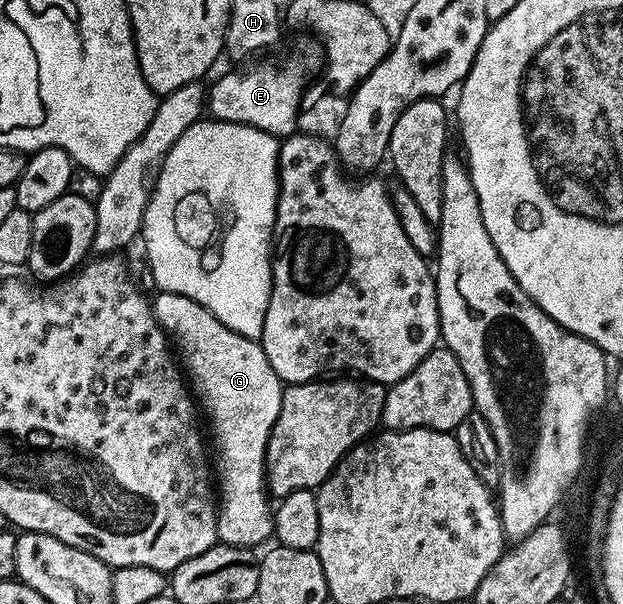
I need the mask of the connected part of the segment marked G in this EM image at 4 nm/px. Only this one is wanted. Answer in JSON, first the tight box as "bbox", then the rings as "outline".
{"bbox":[151,291,284,549],"outline":[[[160,291],[157,296],[157,299],[151,300],[152,315],[168,336],[175,354],[184,355],[183,366],[186,368],[191,390],[198,400],[198,407],[203,418],[206,423],[206,418],[208,418],[208,423],[212,426],[210,443],[211,446],[212,443],[216,446],[214,479],[218,484],[216,538],[225,547],[256,549],[259,543],[264,543],[267,539],[271,540],[274,535],[274,507],[271,502],[268,504],[270,492],[266,486],[264,458],[268,438],[274,429],[274,421],[278,421],[284,387],[274,373],[270,361],[266,361],[264,348],[257,340],[247,339],[234,333],[226,325],[222,325],[222,321],[218,321],[214,313],[210,313],[202,305],[198,305],[198,301],[190,297],[175,295],[169,291]]]}

